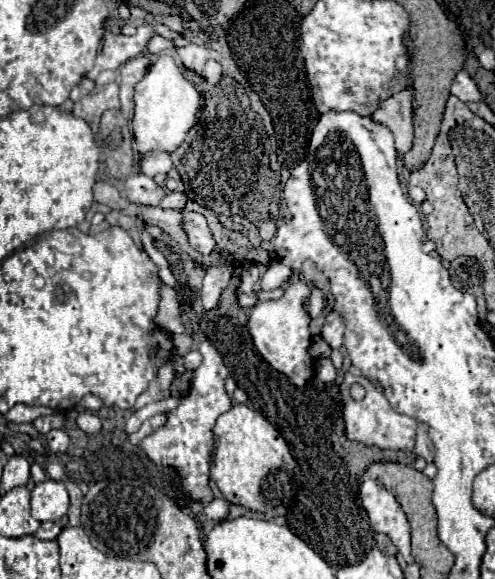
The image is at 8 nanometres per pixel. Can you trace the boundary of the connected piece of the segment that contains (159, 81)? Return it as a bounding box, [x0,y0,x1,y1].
[130,55,200,159]

